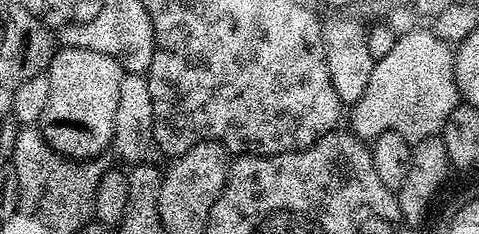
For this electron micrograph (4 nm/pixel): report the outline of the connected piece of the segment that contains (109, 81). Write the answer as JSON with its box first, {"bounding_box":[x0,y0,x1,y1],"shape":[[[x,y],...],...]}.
{"bounding_box":[41,47,125,161],"shape":[[[63,47],[56,52],[55,58],[47,66],[45,76],[49,79],[49,104],[45,106],[43,119],[41,122],[41,132],[43,138],[47,140],[47,145],[54,153],[60,153],[62,157],[70,157],[73,161],[89,161],[92,159],[102,158],[103,152],[112,148],[111,140],[113,139],[113,119],[117,119],[117,98],[121,92],[121,79],[125,70],[119,66],[117,59],[109,55],[101,55],[101,51],[85,51],[81,47]]]}

